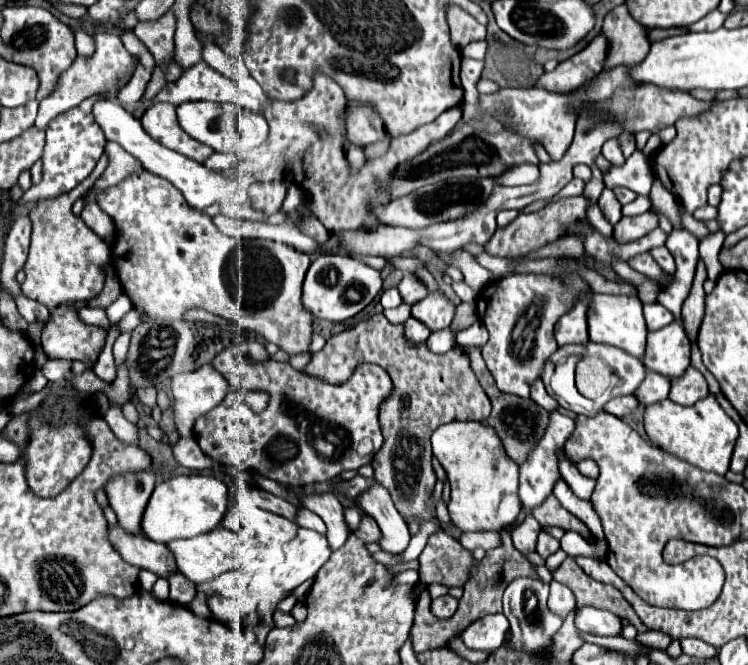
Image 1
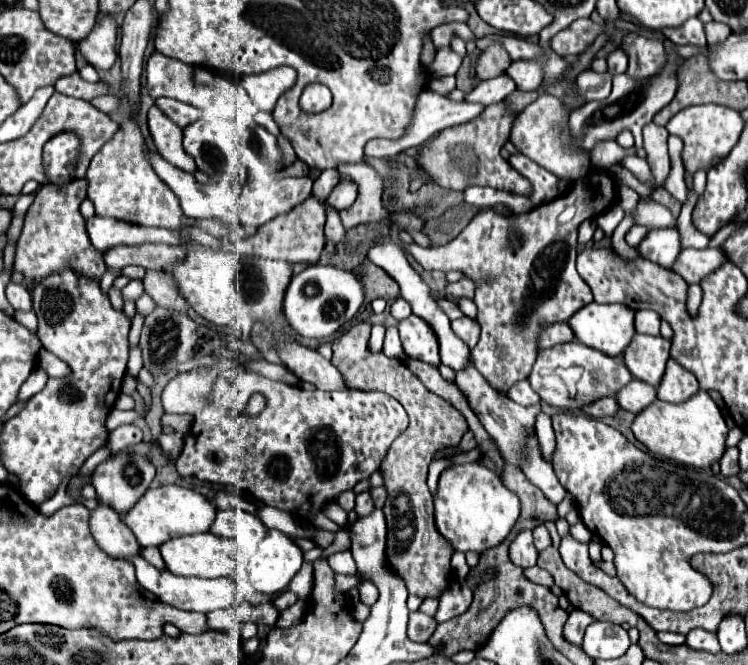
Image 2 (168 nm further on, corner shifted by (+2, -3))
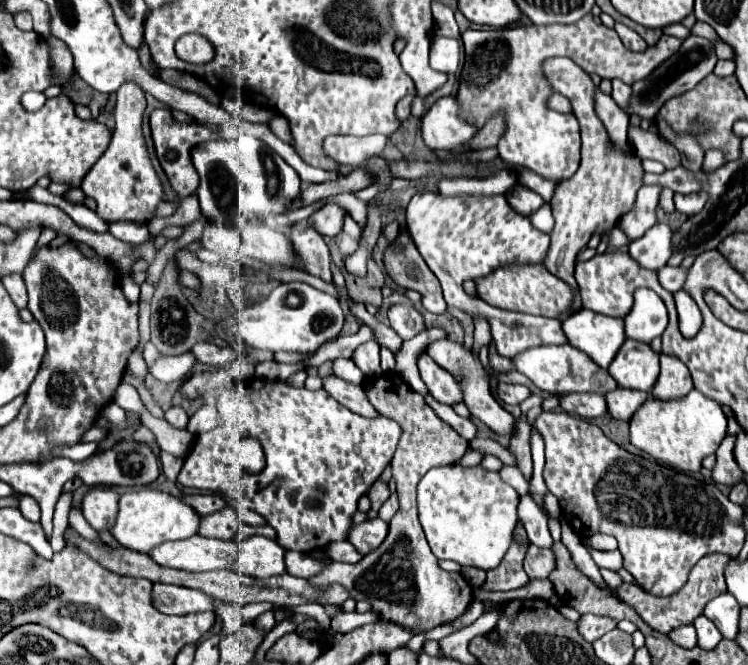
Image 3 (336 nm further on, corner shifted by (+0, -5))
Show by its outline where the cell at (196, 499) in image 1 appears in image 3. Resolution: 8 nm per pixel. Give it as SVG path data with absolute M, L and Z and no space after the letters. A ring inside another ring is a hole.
M141 489L133 493L125 493L119 499L119 513L115 527L111 529L113 537L127 549L149 553L153 547L157 547L163 541L175 541L175 539L187 539L199 531L199 513L193 511L185 501L179 497L173 497L169 493Z

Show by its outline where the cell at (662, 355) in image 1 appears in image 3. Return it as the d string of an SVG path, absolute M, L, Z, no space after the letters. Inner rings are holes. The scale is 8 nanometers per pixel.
M627 339L609 365L619 387L651 391L659 377L659 353L647 343Z

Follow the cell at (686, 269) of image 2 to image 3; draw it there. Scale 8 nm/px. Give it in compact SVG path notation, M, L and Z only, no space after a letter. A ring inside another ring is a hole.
M667 265L667 267L659 269L657 275L659 275L659 283L661 283L667 291L675 293L675 291L683 289L685 279L687 279L687 269L683 269L681 265L679 265L679 267L671 267L671 265Z

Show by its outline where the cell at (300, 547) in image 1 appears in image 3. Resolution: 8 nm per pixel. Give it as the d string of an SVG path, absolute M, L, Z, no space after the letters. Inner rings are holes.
M253 535L241 543L239 559L231 565L231 569L257 579L285 575L285 549L269 537Z

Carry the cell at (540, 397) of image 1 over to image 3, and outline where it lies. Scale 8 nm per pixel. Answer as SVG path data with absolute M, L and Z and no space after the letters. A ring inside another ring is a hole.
M499 383L499 387L497 387L497 397L499 397L503 403L511 403L511 405L523 403L529 395L531 395L531 391L529 391L529 387L525 387L525 385Z

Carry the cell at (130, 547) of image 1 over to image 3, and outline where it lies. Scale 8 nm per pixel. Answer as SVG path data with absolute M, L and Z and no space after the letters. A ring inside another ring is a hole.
M109 487L91 489L81 505L83 517L95 531L111 531L117 519L119 495Z

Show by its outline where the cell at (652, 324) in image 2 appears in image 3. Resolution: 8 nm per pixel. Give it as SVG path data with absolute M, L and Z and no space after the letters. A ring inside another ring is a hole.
M651 289L635 291L635 305L625 317L625 331L629 339L651 343L655 337L663 335L667 327L667 309L661 297Z

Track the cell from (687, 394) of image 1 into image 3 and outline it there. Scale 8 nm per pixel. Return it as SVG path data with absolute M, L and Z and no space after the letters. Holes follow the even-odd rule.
M661 355L661 375L657 385L651 389L651 395L661 401L669 401L687 395L691 389L693 381L689 369L677 357Z

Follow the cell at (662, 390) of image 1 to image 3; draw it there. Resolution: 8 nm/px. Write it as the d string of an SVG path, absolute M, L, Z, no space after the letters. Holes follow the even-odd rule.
M617 387L615 391L611 391L611 395L605 395L605 399L607 399L607 409L615 419L629 421L633 413L649 399L649 393Z

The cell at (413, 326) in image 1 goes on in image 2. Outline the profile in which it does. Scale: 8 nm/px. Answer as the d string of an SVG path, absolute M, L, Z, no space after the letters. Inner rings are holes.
M397 325L393 327L387 327L385 329L385 341L383 341L383 353L387 357L395 357L395 359L401 359L405 361L407 355L403 353L403 347L401 347L401 341L399 341L399 331L397 331Z

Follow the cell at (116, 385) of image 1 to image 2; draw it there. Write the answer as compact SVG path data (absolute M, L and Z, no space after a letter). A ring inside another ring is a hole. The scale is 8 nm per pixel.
M136 313L131 322L131 329L129 332L129 347L130 348L138 344L143 324L144 324L144 317Z

